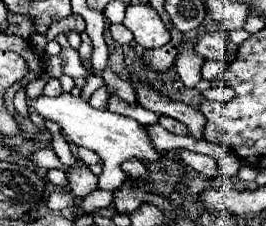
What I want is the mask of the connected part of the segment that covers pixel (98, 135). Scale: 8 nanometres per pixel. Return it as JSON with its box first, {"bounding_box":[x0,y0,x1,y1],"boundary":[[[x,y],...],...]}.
{"bounding_box":[28,94,162,192],"boundary":[[[60,94],[58,98],[40,96],[38,100],[30,100],[28,106],[32,110],[36,110],[42,118],[50,118],[50,120],[58,122],[64,136],[70,142],[96,152],[102,158],[104,170],[102,170],[102,176],[98,178],[98,188],[102,188],[102,190],[114,192],[124,182],[124,172],[120,168],[120,164],[124,160],[138,158],[138,160],[154,162],[162,156],[162,152],[152,146],[146,126],[142,126],[134,118],[112,114],[108,110],[96,110],[86,100],[82,100],[80,96],[72,96],[72,94]]]}

